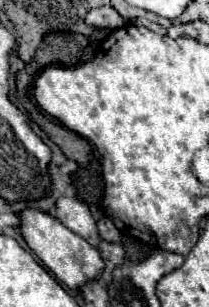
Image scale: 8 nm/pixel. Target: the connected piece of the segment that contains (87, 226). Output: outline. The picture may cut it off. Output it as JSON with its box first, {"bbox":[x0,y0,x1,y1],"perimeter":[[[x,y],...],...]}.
{"bbox":[57,198,103,248],"perimeter":[[[61,198],[57,202],[57,218],[75,234],[79,234],[81,238],[85,238],[91,246],[99,248],[99,244],[103,242],[99,232],[97,232],[97,224],[89,212],[89,206],[83,204],[77,198]]]}

